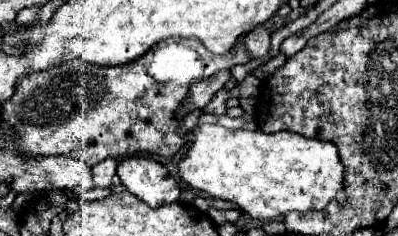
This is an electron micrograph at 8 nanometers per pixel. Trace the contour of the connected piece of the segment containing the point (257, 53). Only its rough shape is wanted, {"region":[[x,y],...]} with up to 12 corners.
{"region":[[256,25],[246,35],[252,57],[266,57],[270,29]]}

